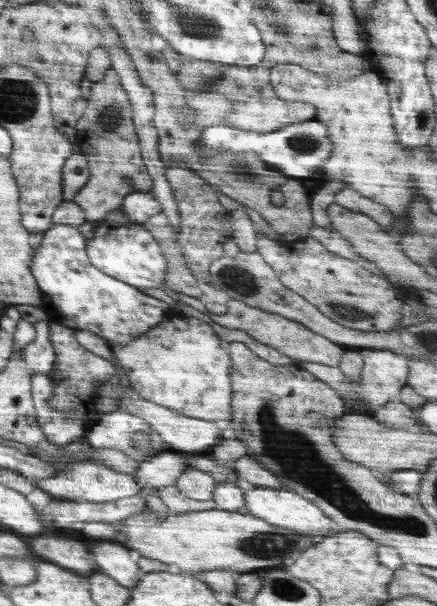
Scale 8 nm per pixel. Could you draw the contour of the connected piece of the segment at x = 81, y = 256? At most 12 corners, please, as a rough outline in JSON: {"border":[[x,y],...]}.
{"border":[[75,225],[30,263],[48,320],[127,344],[171,306],[91,263]]}

